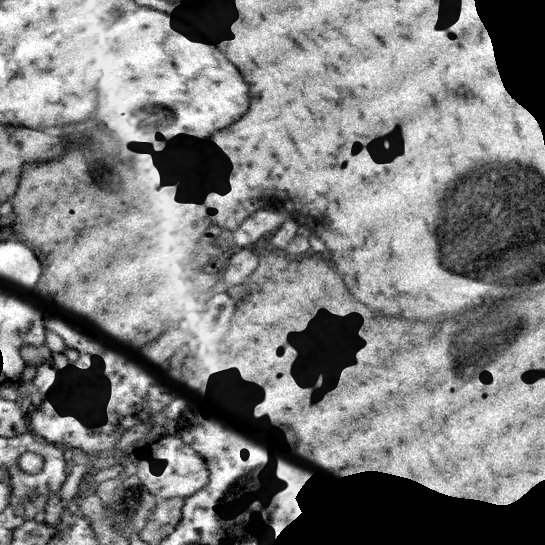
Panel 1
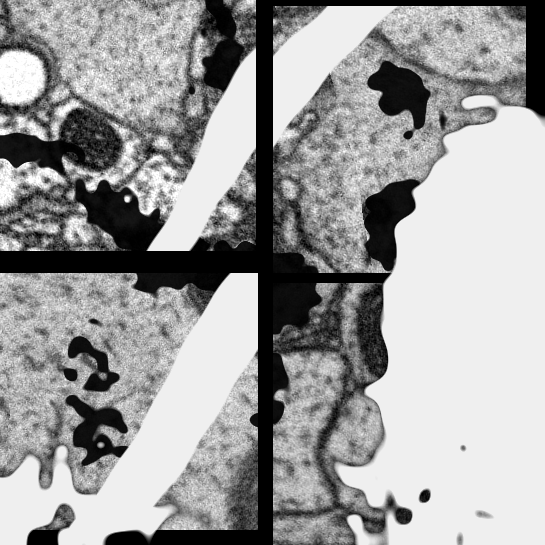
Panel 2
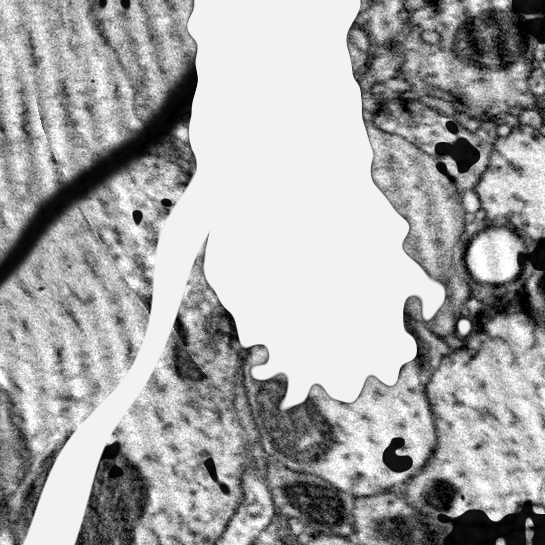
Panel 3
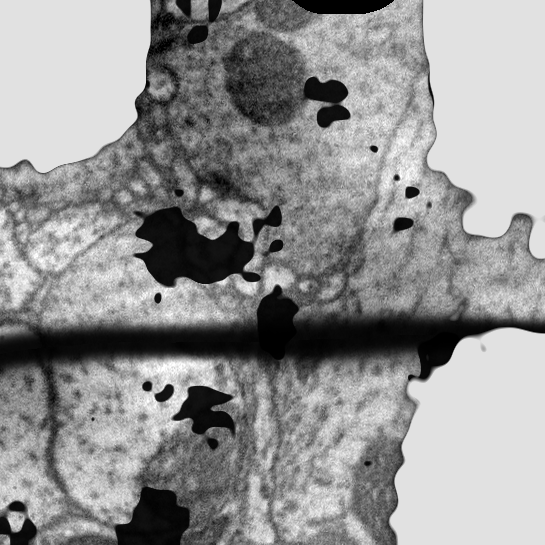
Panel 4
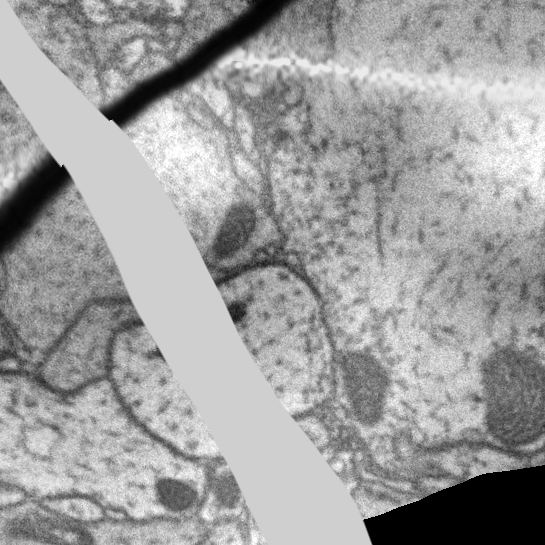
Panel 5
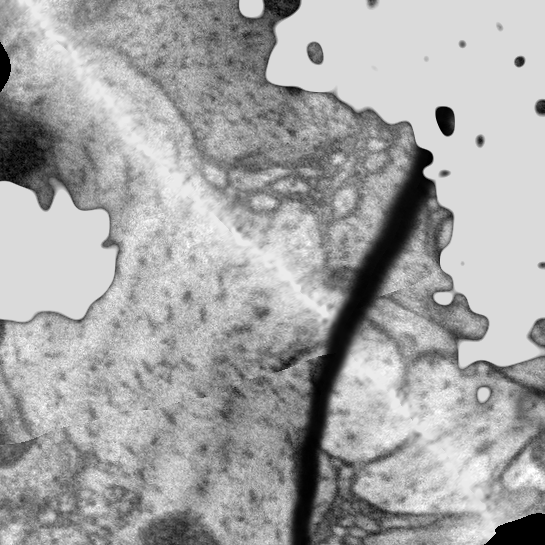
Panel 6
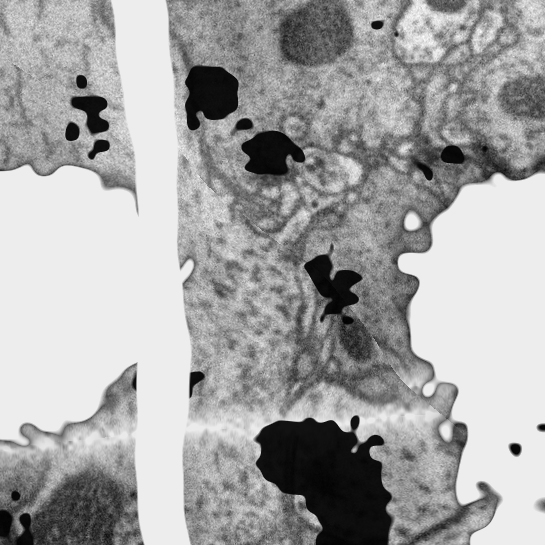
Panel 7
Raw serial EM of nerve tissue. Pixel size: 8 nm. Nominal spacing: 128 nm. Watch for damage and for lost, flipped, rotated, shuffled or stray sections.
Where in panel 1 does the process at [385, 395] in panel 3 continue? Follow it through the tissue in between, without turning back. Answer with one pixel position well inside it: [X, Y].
[149, 78]

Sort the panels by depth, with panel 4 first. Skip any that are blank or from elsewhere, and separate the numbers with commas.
4, 3, 7, 5, 6, 2, 1

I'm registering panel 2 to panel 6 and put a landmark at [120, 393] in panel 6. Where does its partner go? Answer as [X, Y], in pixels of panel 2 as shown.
[72, 305]

